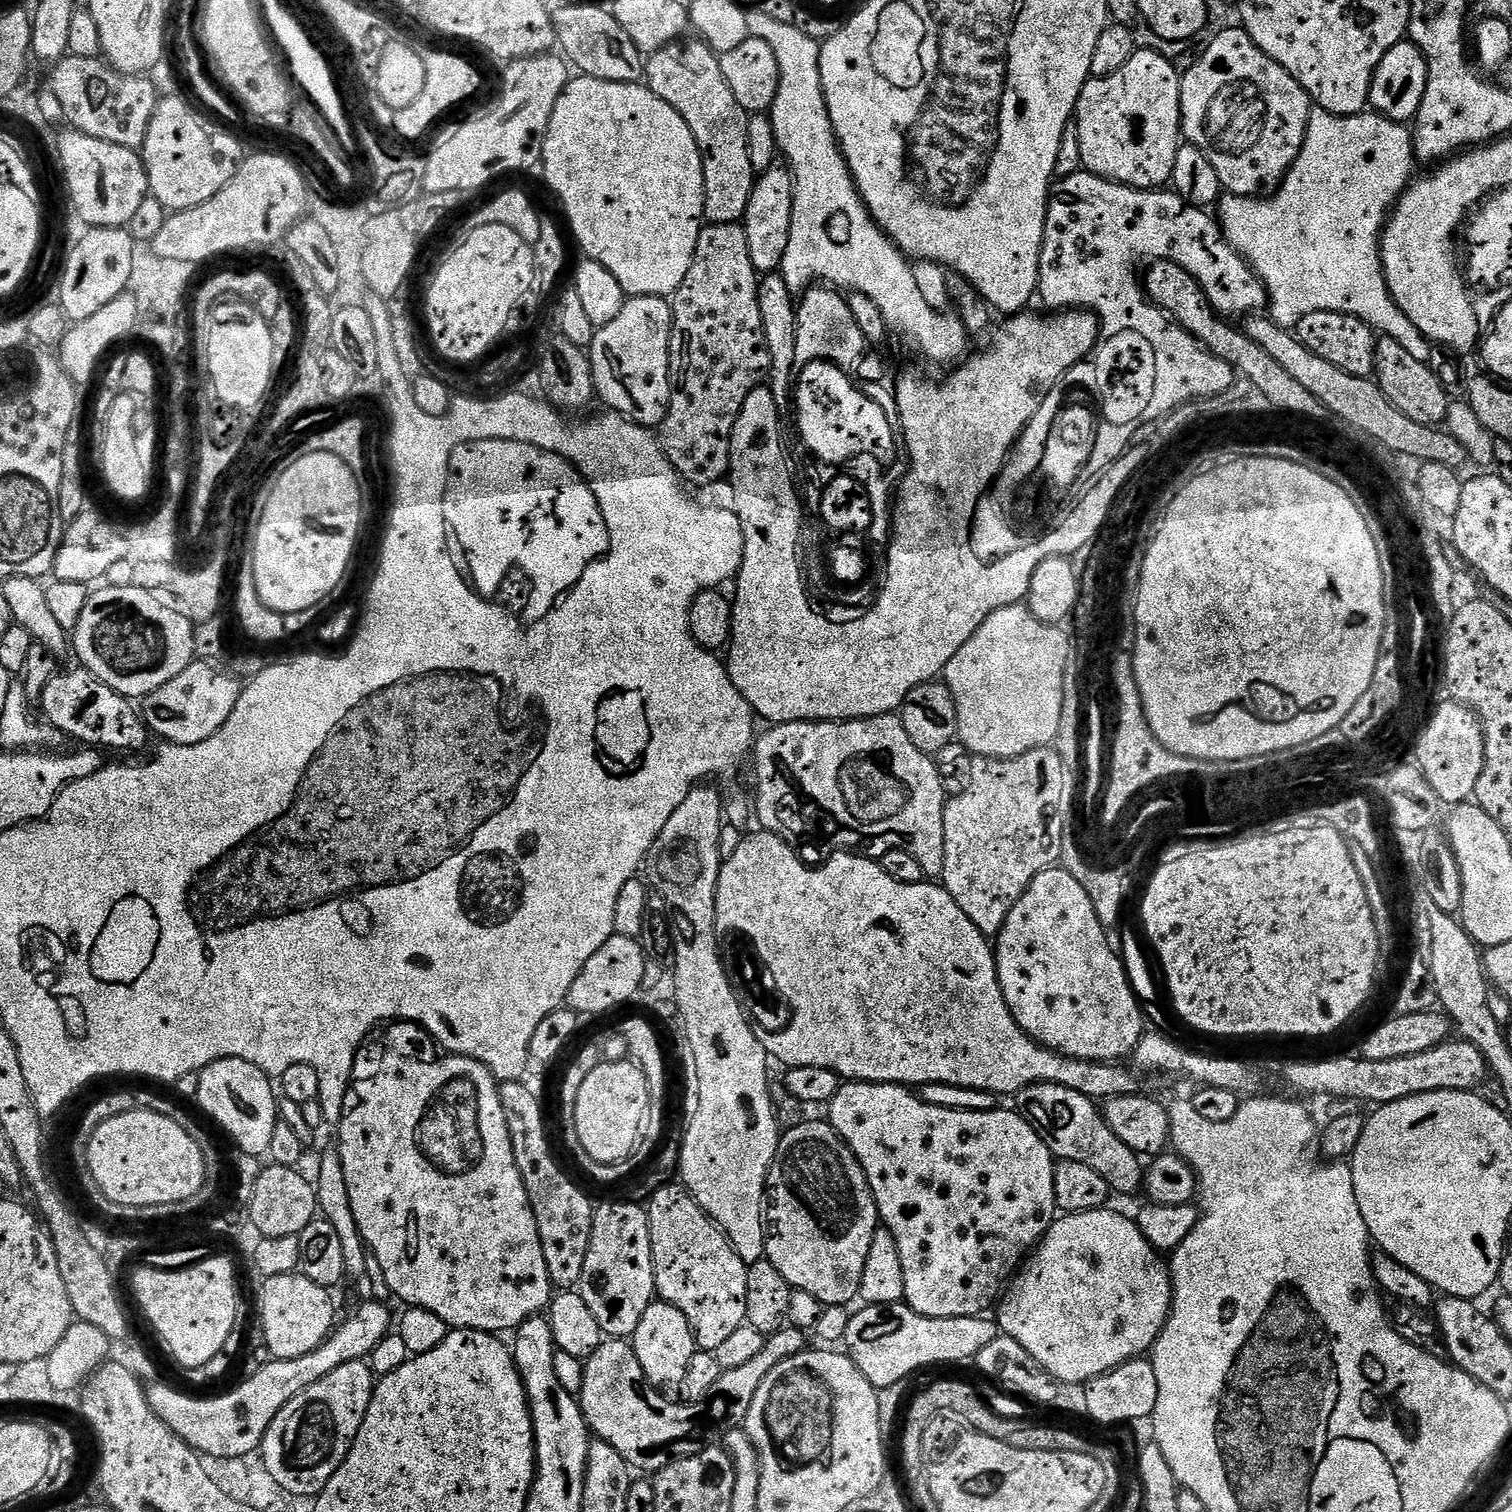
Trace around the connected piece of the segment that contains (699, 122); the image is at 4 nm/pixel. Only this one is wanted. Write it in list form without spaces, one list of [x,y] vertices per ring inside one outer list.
[[[695,39],[651,53],[646,60],[646,84],[662,102],[682,114],[698,142],[704,163],[704,220],[708,224],[739,224],[757,181],[748,149],[749,113],[738,106],[738,98],[726,86],[719,55],[703,39]]]

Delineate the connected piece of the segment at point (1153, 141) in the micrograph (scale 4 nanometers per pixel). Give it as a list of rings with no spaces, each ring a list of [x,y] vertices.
[[[1141,47],[1130,58],[1130,62],[1126,62],[1126,66],[1122,66],[1122,70],[1118,70],[1109,76],[1097,76],[1089,78],[1084,84],[1082,94],[1076,103],[1076,115],[1074,117],[1078,126],[1078,142],[1082,145],[1082,168],[1085,172],[1093,172],[1096,176],[1101,176],[1103,180],[1112,180],[1116,184],[1125,184],[1131,188],[1151,188],[1160,190],[1165,187],[1172,179],[1172,171],[1174,170],[1174,158],[1178,158],[1178,150],[1182,143],[1182,129],[1180,126],[1180,78],[1181,73],[1176,71],[1171,61],[1163,56],[1157,50],[1151,47]]]

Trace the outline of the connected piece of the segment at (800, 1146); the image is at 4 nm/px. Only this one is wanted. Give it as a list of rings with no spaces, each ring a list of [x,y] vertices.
[[[812,1120],[802,1125],[796,1125],[787,1129],[780,1137],[776,1161],[768,1169],[768,1188],[770,1189],[770,1207],[766,1212],[767,1224],[764,1242],[766,1259],[774,1266],[774,1270],[778,1270],[778,1274],[782,1274],[782,1278],[786,1278],[786,1282],[793,1290],[814,1294],[814,1298],[818,1298],[818,1302],[825,1306],[830,1304],[851,1305],[851,1300],[855,1301],[859,1297],[862,1274],[866,1270],[866,1258],[870,1254],[870,1242],[874,1242],[874,1234],[880,1224],[880,1211],[876,1205],[876,1199],[870,1190],[870,1182],[866,1178],[856,1155],[849,1150],[845,1140],[832,1129],[831,1123],[823,1120]]]

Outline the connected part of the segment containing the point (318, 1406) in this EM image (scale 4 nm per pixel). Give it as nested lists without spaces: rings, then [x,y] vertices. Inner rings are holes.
[[[364,1360],[346,1362],[338,1366],[326,1378],[314,1382],[302,1394],[298,1394],[270,1422],[270,1430],[266,1430],[262,1445],[262,1455],[266,1462],[266,1470],[270,1470],[274,1482],[278,1486],[290,1490],[290,1494],[302,1494],[303,1496],[317,1497],[320,1491],[334,1478],[338,1466],[342,1466],[344,1459],[350,1454],[350,1446],[362,1426],[362,1418],[366,1418],[366,1410],[372,1401],[372,1389],[374,1387],[374,1373]]]

